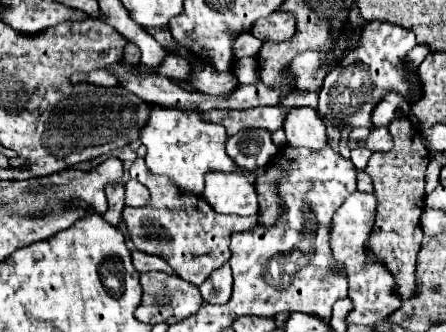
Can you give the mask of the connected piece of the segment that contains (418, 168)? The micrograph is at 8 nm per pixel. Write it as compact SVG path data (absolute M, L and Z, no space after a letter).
M391 122L389 132L393 136L393 148L389 152L373 152L365 168L373 180L379 202L377 220L369 238L369 250L373 250L377 258L385 260L385 266L389 264L397 278L397 290L405 300L415 292L415 258L423 240L419 218L425 200L425 170L429 164L429 150L411 122Z

